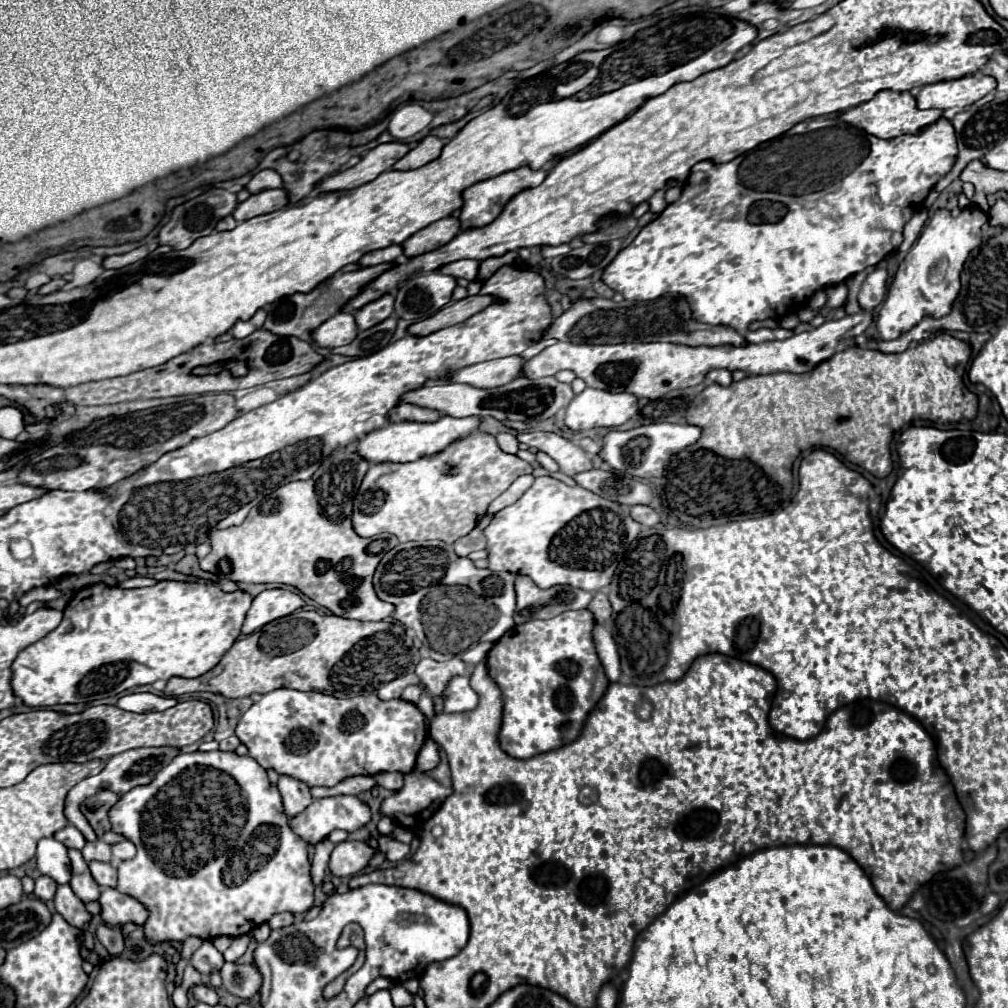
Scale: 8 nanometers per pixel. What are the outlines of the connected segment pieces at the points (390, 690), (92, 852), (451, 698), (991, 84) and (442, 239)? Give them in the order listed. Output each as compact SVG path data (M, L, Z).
M406 673L406 675L402 675L402 677L396 677L396 679L390 682L381 684L377 689L377 695L384 701L398 699L398 697L402 695L404 687L416 684L420 685L422 690L425 690L415 673Z
M96 839L96 841L88 841L86 847L82 849L82 855L84 859L90 863L90 861L104 861L104 863L110 863L112 861L112 847L108 843L104 843L102 839Z
M468 675L454 677L444 691L444 709L448 713L462 713L462 711L472 711L478 705L478 695L470 687Z
M966 75L960 79L938 81L924 85L916 101L920 109L950 109L968 107L996 89L996 79L990 75Z
M444 217L444 219L428 225L420 233L414 233L408 241L402 243L402 247L408 257L416 257L416 255L422 255L426 251L434 251L434 249L446 245L458 233L460 233L460 219L458 217Z

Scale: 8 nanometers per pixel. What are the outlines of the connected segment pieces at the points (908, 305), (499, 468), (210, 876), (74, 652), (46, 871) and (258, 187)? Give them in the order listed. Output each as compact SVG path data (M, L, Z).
M966 207L960 217L952 217L948 209L938 209L894 275L888 297L876 319L880 337L896 339L928 315L948 315L960 291L960 271L964 267L964 261L968 259L970 251L992 237L992 233L998 233L998 229L992 229L988 225L988 215L976 207Z
M474 431L444 451L412 463L370 465L354 497L352 527L360 537L392 533L402 543L438 539L452 545L482 521L488 505L502 495L518 475L528 471L532 471L532 465L516 455L504 453L494 435Z
M210 751L210 753L180 753L170 765L166 765L150 785L146 787L136 787L122 795L122 799L110 809L110 823L112 831L122 833L126 839L130 839L138 853L130 861L122 861L118 865L118 891L138 899L146 909L148 909L148 921L142 925L146 941L156 945L156 943L166 943L166 941L184 941L188 937L198 937L198 939L216 939L216 937L240 937L250 933L254 927L266 923L274 913L290 911L290 913L304 913L314 905L314 885L310 881L310 861L308 861L308 843L296 837L292 833L286 813L282 809L282 797L276 787L268 781L266 769L262 769L254 759L238 757L236 753L224 753L224 751Z
M162 581L144 589L118 589L90 585L74 593L64 609L62 623L44 639L28 645L12 663L12 691L28 707L52 707L66 703L94 705L106 697L116 697L132 687L148 685L170 677L200 677L214 669L222 655L240 637L242 621L252 605L252 595L234 591L224 593L212 583Z
M54 837L42 839L42 841L38 843L36 863L38 863L40 873L52 877L58 885L70 883L72 871L70 871L68 849L66 849L60 841L56 841Z
M264 169L264 171L258 171L250 183L246 185L246 189L254 195L254 193L260 193L260 191L266 191L266 189L278 189L282 187L282 179L276 171L272 169Z

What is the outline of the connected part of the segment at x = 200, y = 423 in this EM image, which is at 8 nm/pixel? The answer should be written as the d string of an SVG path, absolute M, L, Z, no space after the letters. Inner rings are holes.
M230 393L146 399L144 409L140 411L130 411L126 417L96 421L88 429L70 435L68 443L32 455L28 465L20 471L20 479L28 485L62 491L108 489L116 481L138 473L144 465L152 465L152 461L158 461L164 453L222 429L236 415L238 411L234 409L234 397Z

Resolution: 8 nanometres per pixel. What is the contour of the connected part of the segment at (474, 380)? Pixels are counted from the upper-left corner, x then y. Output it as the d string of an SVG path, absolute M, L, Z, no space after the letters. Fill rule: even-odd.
M520 355L482 361L482 363L460 369L452 377L452 381L454 383L466 383L472 387L482 387L482 389L492 389L492 387L506 385L508 381L520 377L524 371L524 363L526 363L526 359Z

